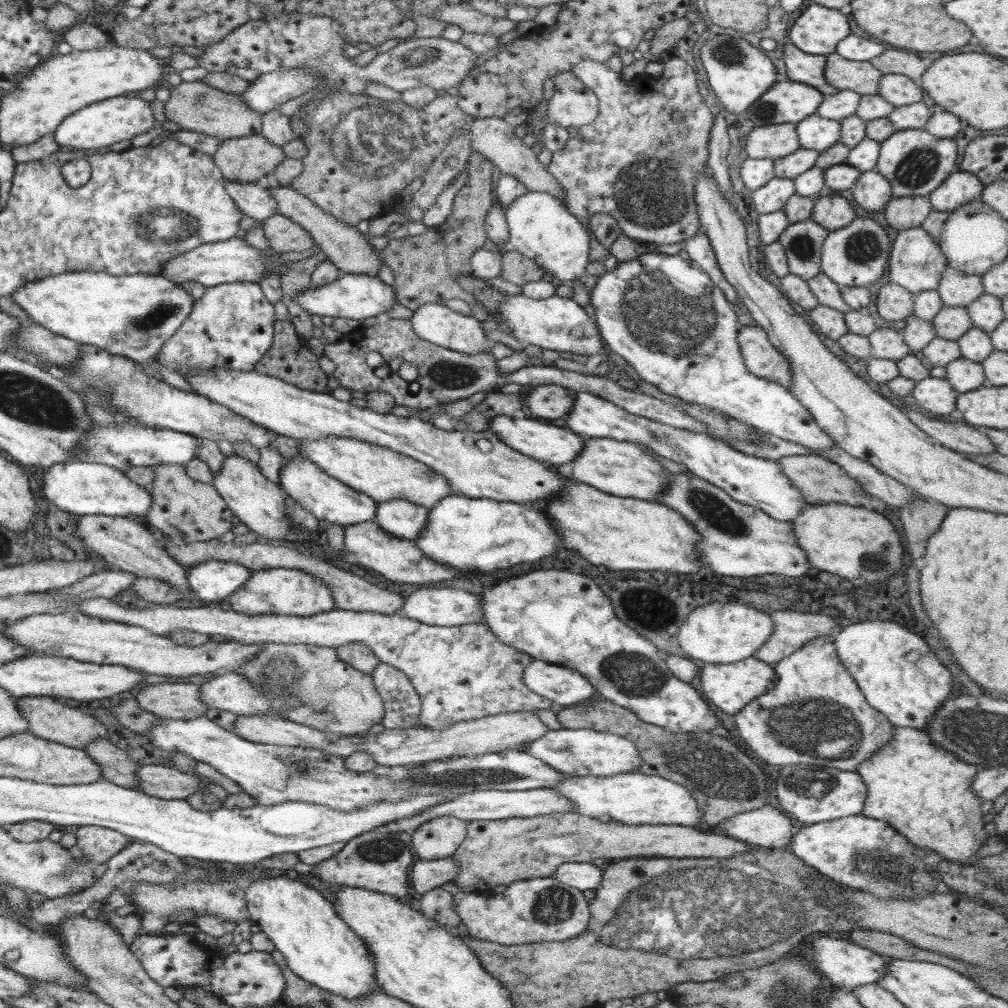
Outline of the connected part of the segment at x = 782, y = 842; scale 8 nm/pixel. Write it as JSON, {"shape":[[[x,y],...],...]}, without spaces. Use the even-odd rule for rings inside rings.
{"shape":[[[766,804],[756,810],[725,818],[719,832],[752,846],[786,850],[796,830],[790,816]]]}

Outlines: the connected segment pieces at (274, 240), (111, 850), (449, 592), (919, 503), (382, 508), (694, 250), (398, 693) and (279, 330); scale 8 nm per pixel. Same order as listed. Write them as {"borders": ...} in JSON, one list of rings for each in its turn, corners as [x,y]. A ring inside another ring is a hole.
{"borders":[[[[274,214],[263,221],[263,232],[275,253],[304,252],[316,246],[308,231],[286,216]]],[[[94,825],[80,826],[75,835],[77,845],[74,852],[87,856],[92,867],[104,864],[131,841],[116,830]]],[[[448,584],[422,587],[422,590],[410,594],[404,601],[401,612],[405,617],[432,626],[460,626],[483,622],[481,602],[477,595]]],[[[916,499],[897,512],[902,521],[908,552],[912,560],[920,560],[926,552],[927,540],[939,530],[948,508],[926,499]]],[[[408,500],[378,502],[374,520],[378,526],[398,538],[414,541],[420,538],[428,522],[429,509]]],[[[700,231],[699,234],[688,239],[684,244],[686,244],[686,248],[682,249],[688,252],[693,264],[708,274],[710,280],[723,291],[723,295],[732,306],[739,305],[739,296],[718,268],[718,261],[716,261],[715,253],[712,251],[710,239],[704,235],[704,232]]],[[[379,663],[371,676],[385,708],[382,720],[385,729],[415,727],[421,714],[421,701],[407,675]]],[[[275,320],[273,343],[255,364],[253,370],[262,374],[272,375],[274,378],[279,378],[284,382],[292,383],[302,390],[332,394],[332,391],[328,390],[328,375],[316,366],[316,360],[319,357],[314,355],[314,353],[299,354],[302,350],[308,350],[306,346],[306,340],[300,338],[292,322]]]]}

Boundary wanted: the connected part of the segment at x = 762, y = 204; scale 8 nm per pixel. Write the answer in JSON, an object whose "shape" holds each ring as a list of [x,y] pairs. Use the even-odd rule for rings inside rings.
{"shape":[[[772,178],[765,186],[752,191],[754,210],[757,214],[771,214],[783,211],[787,201],[795,194],[792,179]]]}

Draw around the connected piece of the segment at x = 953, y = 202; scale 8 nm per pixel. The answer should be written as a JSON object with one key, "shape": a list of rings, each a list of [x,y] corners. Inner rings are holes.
{"shape":[[[960,170],[950,174],[927,198],[933,211],[952,212],[970,201],[979,199],[984,186],[974,174]]]}

